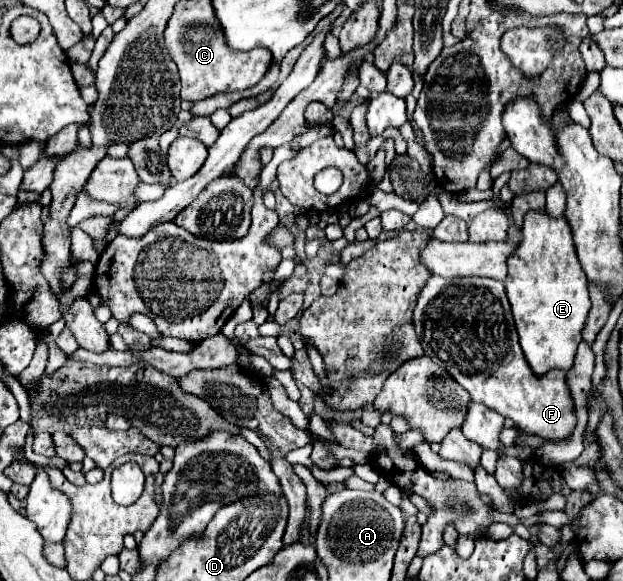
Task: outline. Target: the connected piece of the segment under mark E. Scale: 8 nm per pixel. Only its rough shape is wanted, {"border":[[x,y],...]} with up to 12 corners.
{"border":[[530,209],[504,279],[536,375],[570,371],[590,311],[564,215]]}

